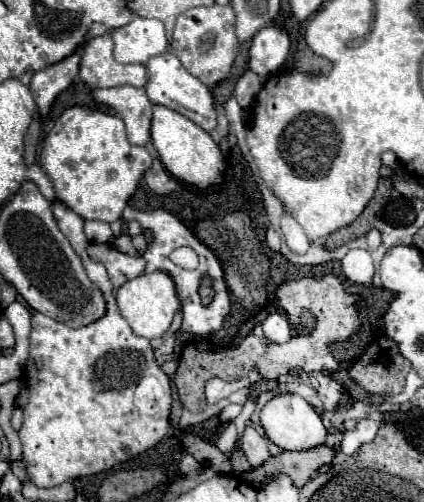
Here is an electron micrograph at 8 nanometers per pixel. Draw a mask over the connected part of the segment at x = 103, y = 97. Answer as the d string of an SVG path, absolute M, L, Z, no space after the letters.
M123 85L115 89L95 89L95 101L109 105L125 121L127 139L131 145L147 145L151 141L153 103L143 89Z

